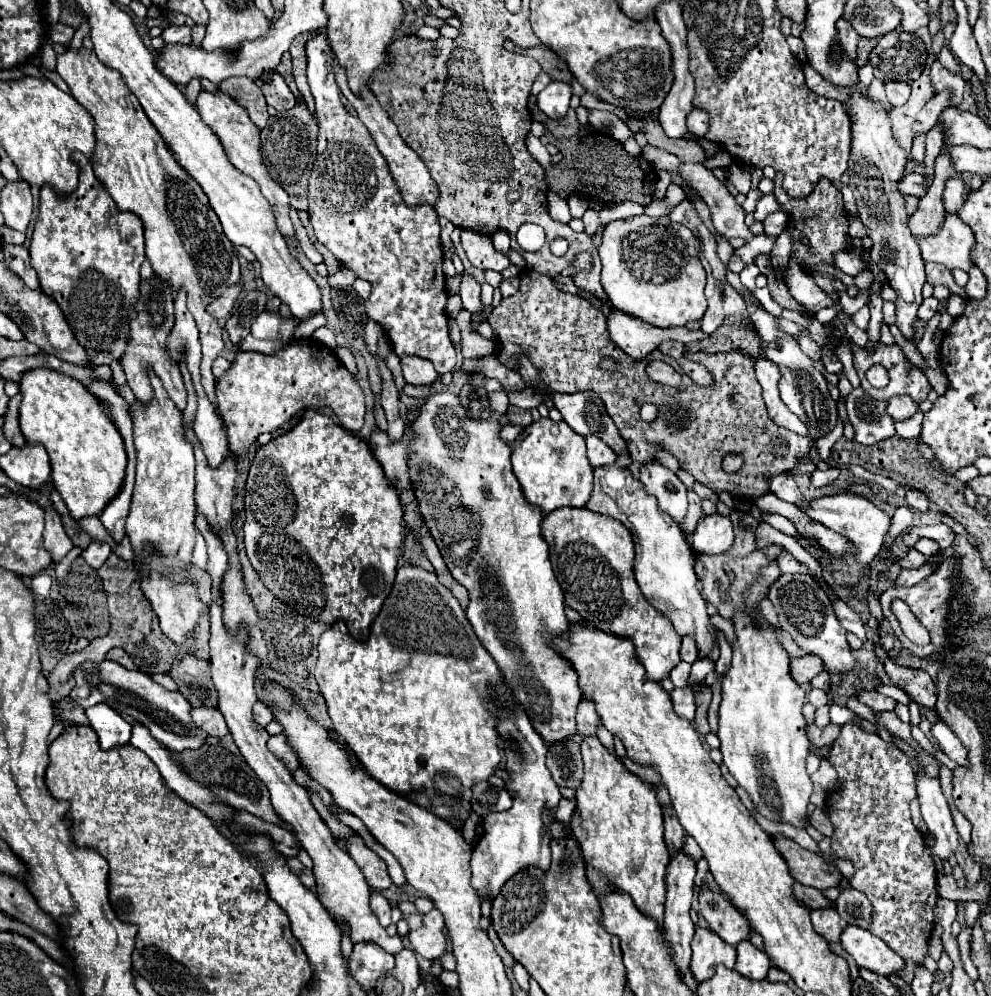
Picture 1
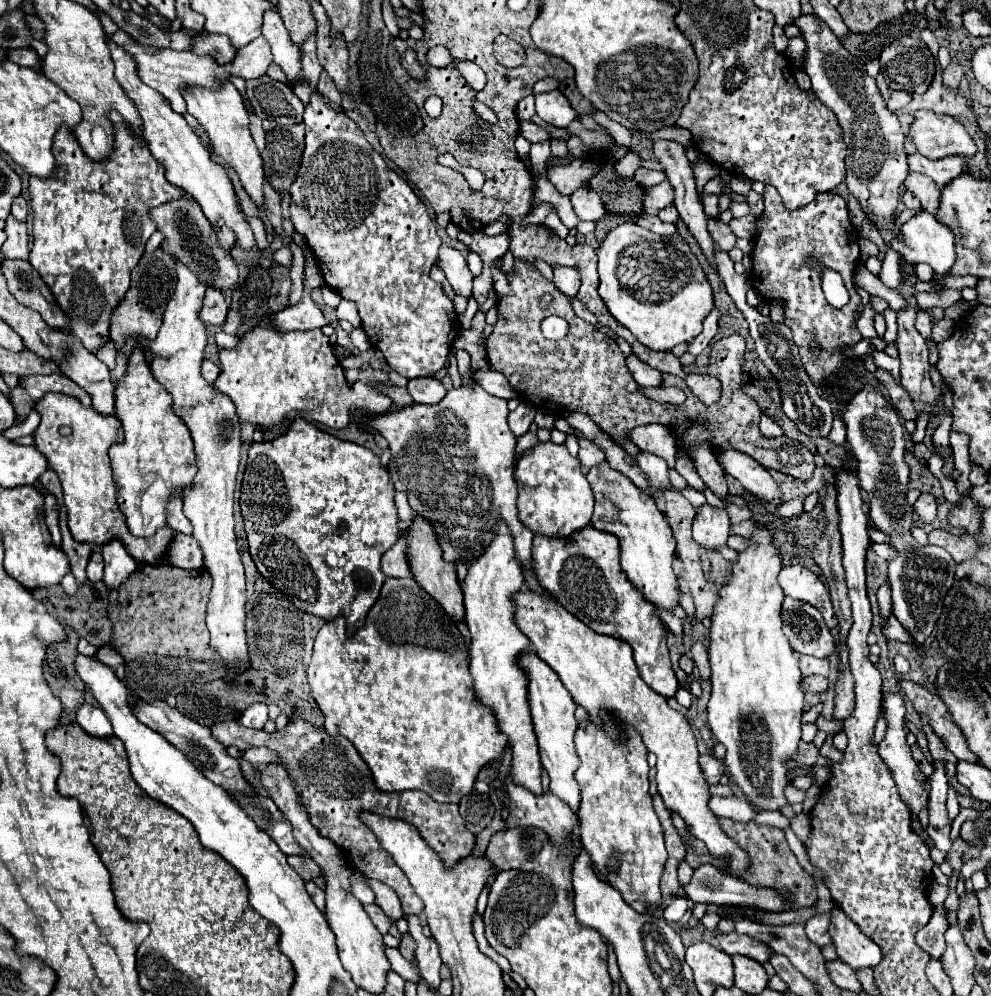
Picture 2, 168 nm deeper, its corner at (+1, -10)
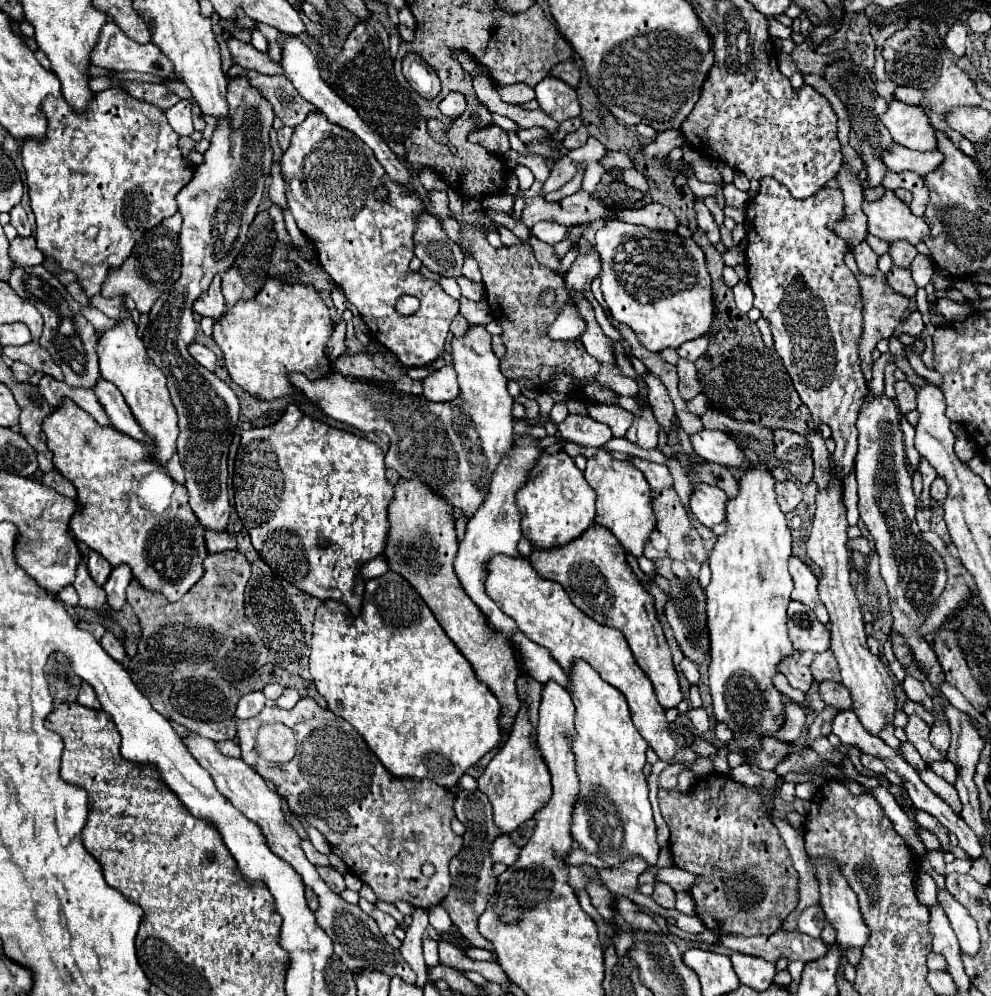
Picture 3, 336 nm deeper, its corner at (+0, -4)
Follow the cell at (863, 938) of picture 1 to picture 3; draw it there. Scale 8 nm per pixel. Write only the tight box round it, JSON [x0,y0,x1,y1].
[812,858,870,973]

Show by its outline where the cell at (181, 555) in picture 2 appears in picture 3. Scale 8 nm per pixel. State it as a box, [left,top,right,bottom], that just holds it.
[204,530,236,554]

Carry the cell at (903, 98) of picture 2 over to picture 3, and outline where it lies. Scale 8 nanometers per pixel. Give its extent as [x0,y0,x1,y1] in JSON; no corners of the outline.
[894,86,922,104]

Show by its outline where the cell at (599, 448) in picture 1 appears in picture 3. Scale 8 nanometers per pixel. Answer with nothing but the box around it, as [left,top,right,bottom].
[558,414,612,448]

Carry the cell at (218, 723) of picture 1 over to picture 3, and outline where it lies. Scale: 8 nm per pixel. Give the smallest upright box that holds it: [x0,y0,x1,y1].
[236,698,462,908]

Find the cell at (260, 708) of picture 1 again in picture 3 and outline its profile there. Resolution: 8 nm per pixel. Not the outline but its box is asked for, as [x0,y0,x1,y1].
[236,692,264,720]

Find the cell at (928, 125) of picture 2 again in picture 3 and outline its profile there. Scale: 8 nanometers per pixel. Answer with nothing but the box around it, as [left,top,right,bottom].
[880,100,938,152]

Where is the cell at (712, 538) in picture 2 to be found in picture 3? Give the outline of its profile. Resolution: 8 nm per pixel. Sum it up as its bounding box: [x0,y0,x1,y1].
[690,484,728,528]

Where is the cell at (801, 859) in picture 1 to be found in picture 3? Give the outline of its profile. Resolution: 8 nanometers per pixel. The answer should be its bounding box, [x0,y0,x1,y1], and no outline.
[658,776,798,934]

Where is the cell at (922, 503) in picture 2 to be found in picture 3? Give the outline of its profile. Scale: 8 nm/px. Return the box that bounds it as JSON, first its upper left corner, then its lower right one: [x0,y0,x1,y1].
[930,476,948,502]

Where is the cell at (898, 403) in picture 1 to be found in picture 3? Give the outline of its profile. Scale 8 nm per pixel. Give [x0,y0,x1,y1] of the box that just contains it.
[894,382,916,414]

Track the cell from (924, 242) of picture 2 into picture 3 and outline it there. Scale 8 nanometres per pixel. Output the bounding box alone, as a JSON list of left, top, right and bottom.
[864,190,930,246]

